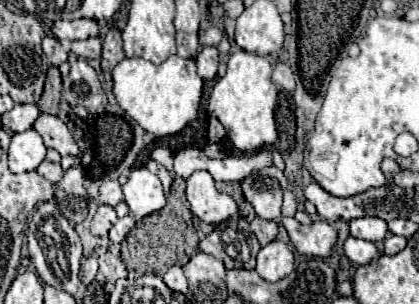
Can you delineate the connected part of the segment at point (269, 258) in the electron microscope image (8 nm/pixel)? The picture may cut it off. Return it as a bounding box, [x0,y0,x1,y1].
[255,240,295,282]

